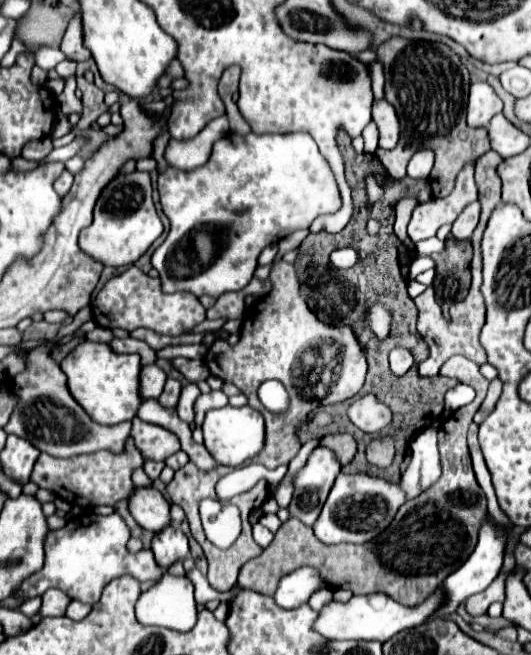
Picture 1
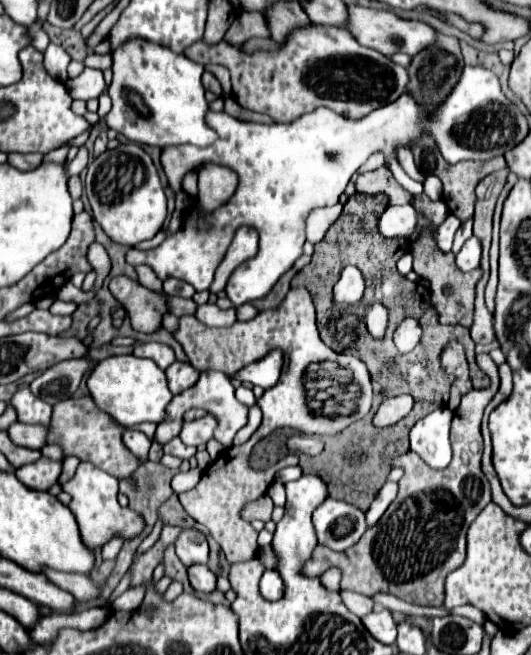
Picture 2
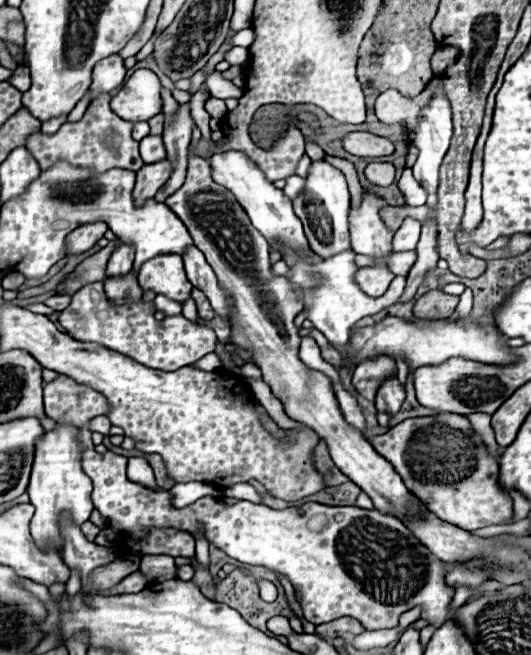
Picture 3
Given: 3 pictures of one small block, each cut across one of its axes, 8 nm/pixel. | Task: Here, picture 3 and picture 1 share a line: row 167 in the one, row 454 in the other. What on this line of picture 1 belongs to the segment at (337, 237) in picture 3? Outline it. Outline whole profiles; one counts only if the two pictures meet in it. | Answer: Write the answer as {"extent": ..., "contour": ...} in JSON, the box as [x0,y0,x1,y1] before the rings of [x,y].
{"extent":[288,446,340,526],"contour":[[[318,446],[310,454],[306,466],[296,474],[294,496],[288,506],[290,516],[312,526],[320,516],[320,510],[338,474],[340,464],[334,458],[332,450]]]}

